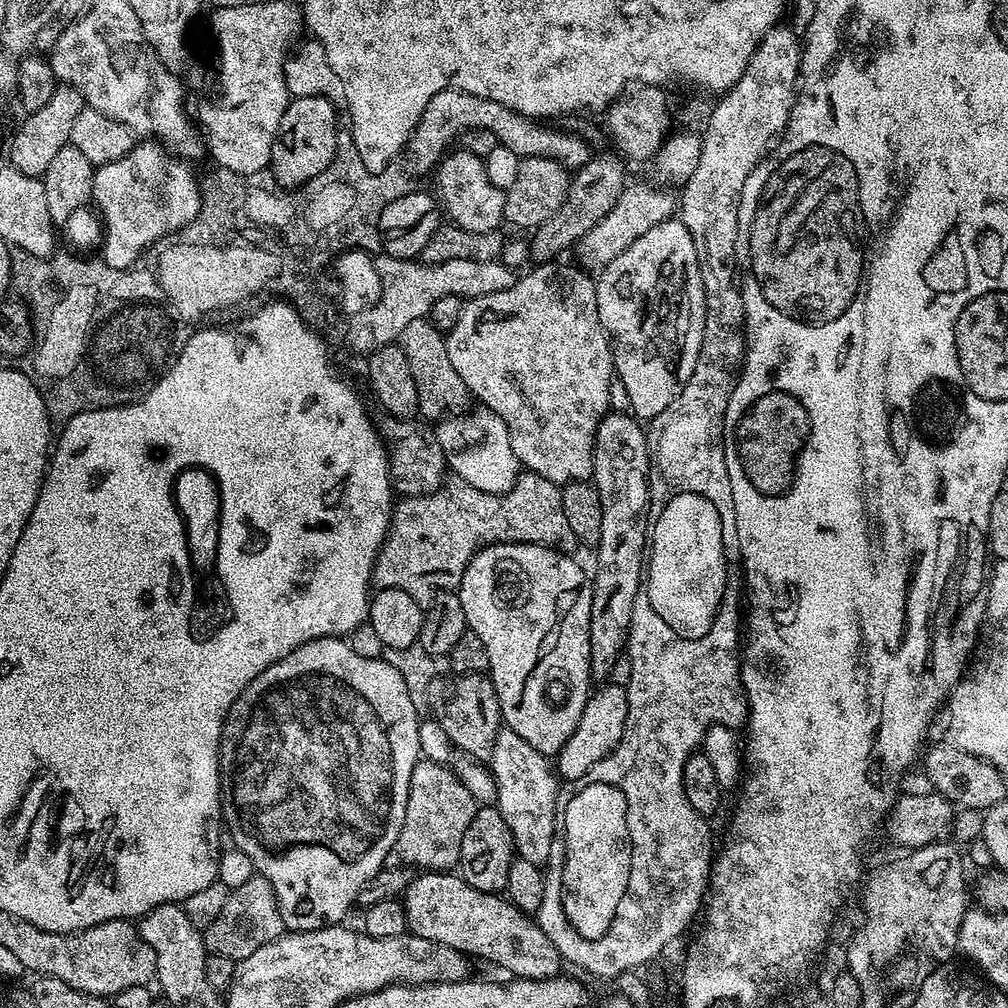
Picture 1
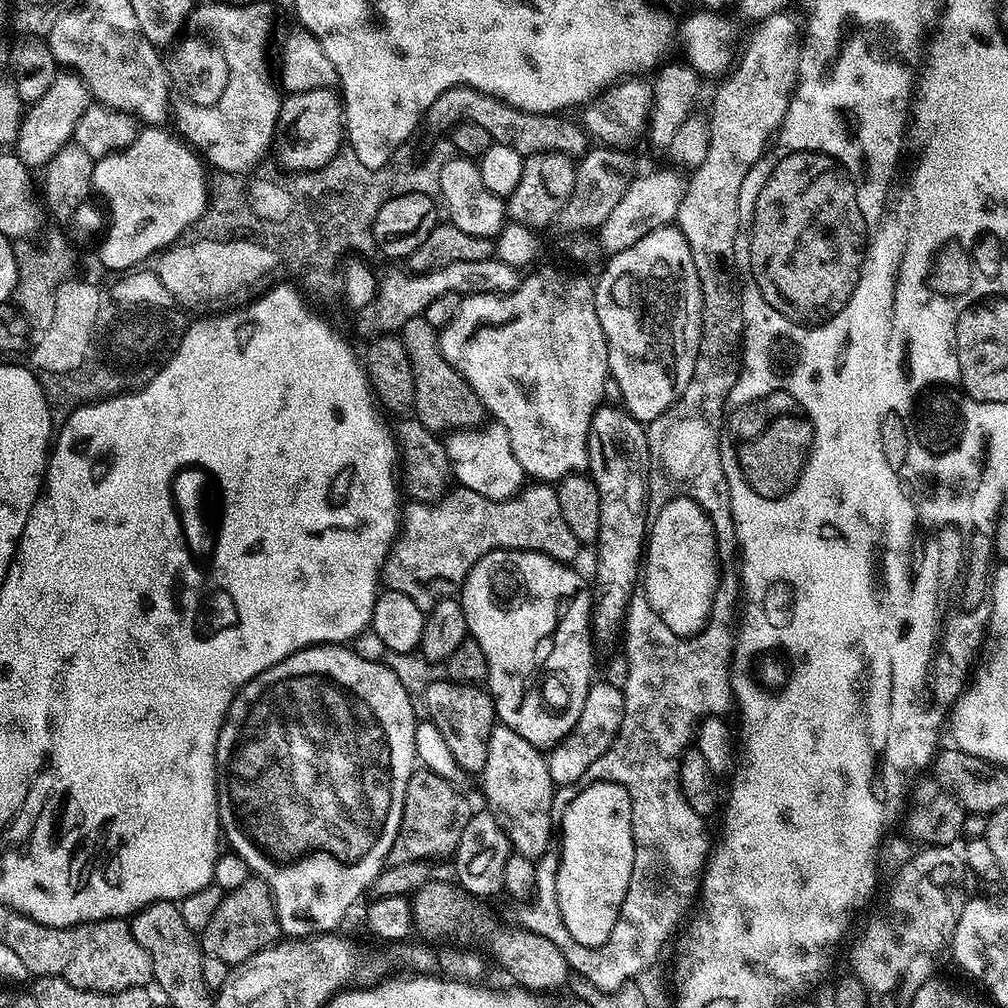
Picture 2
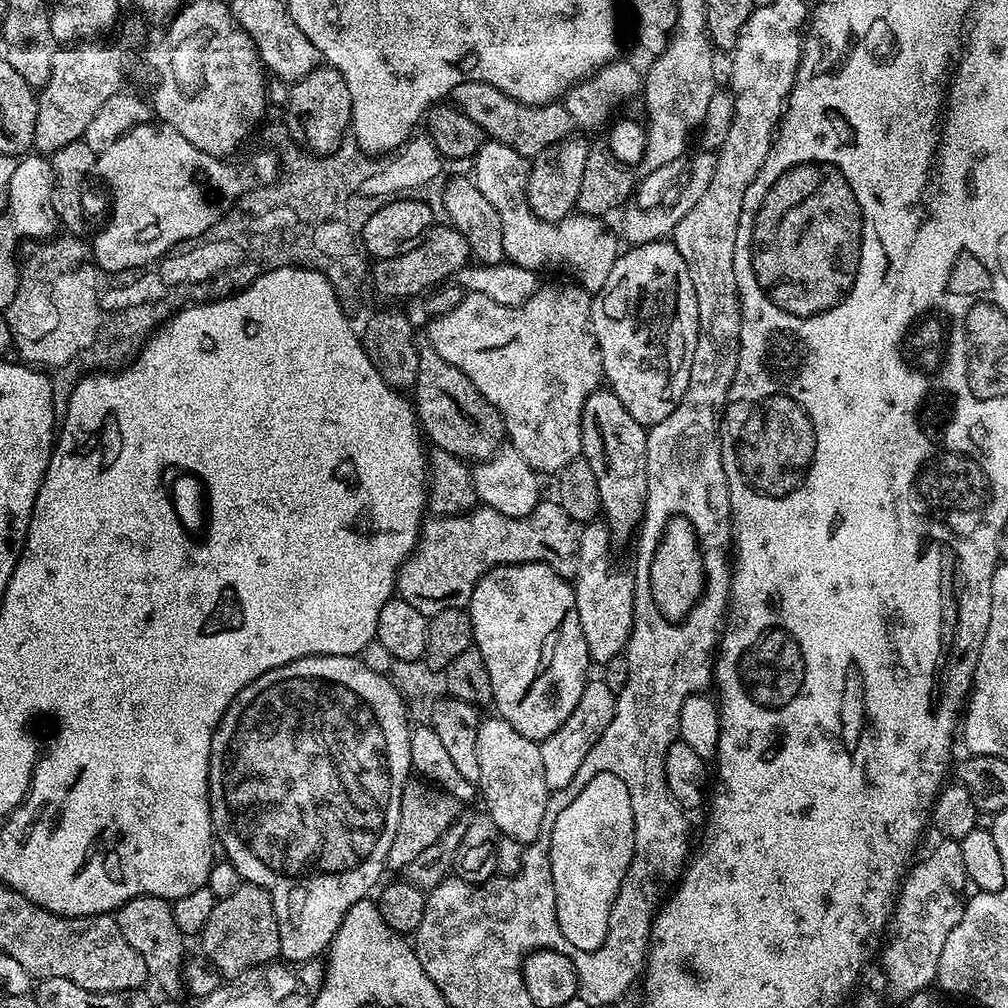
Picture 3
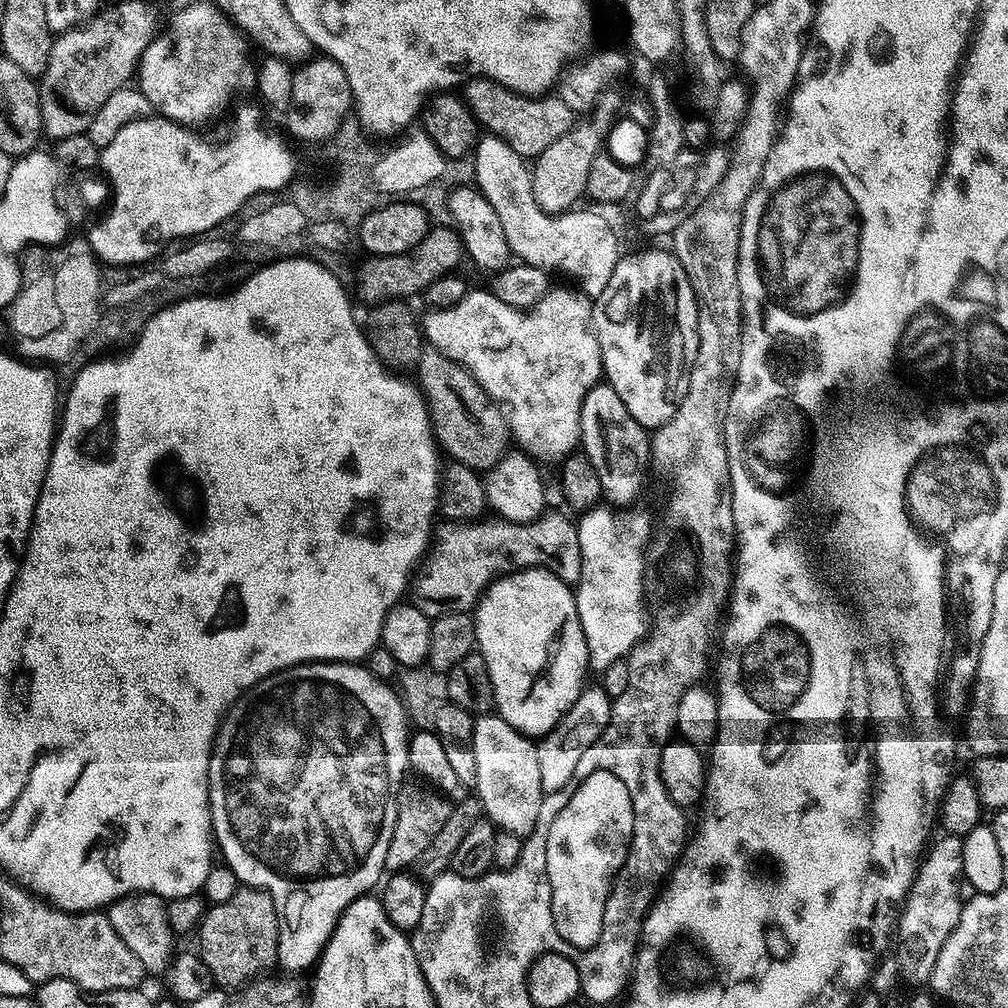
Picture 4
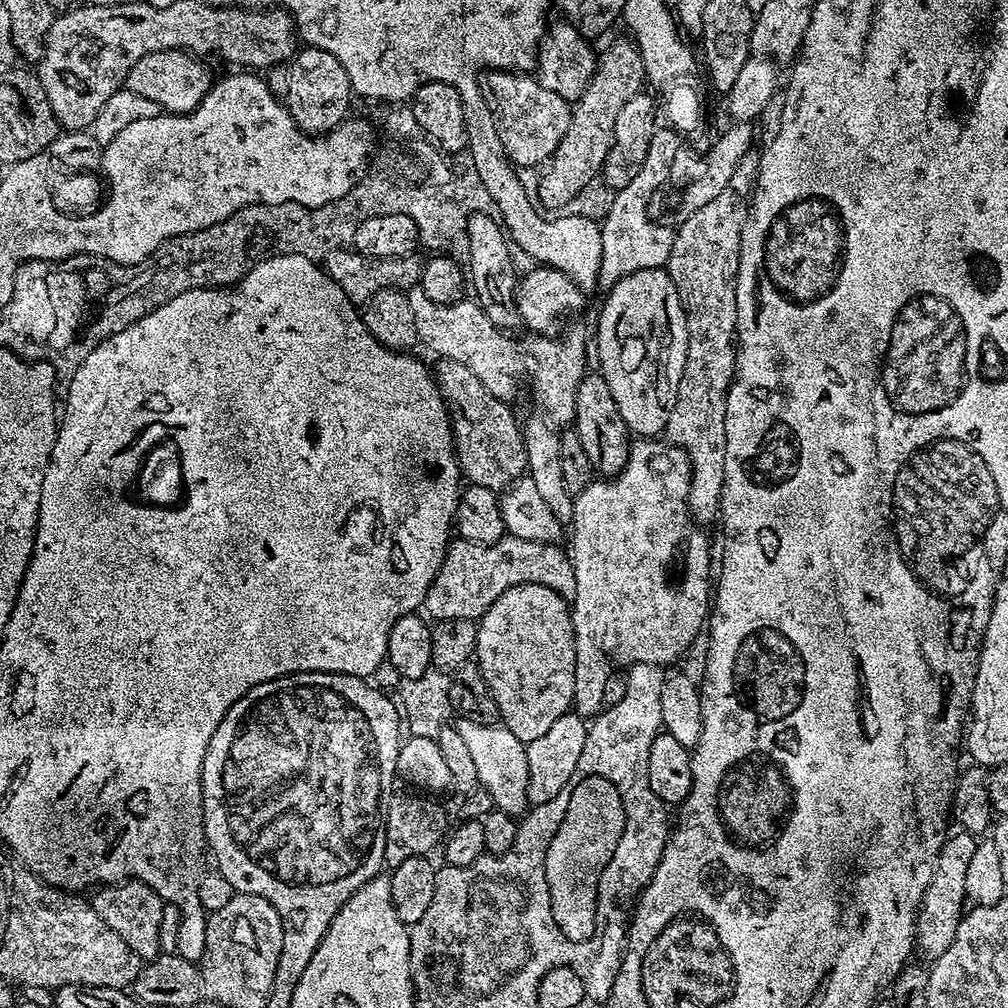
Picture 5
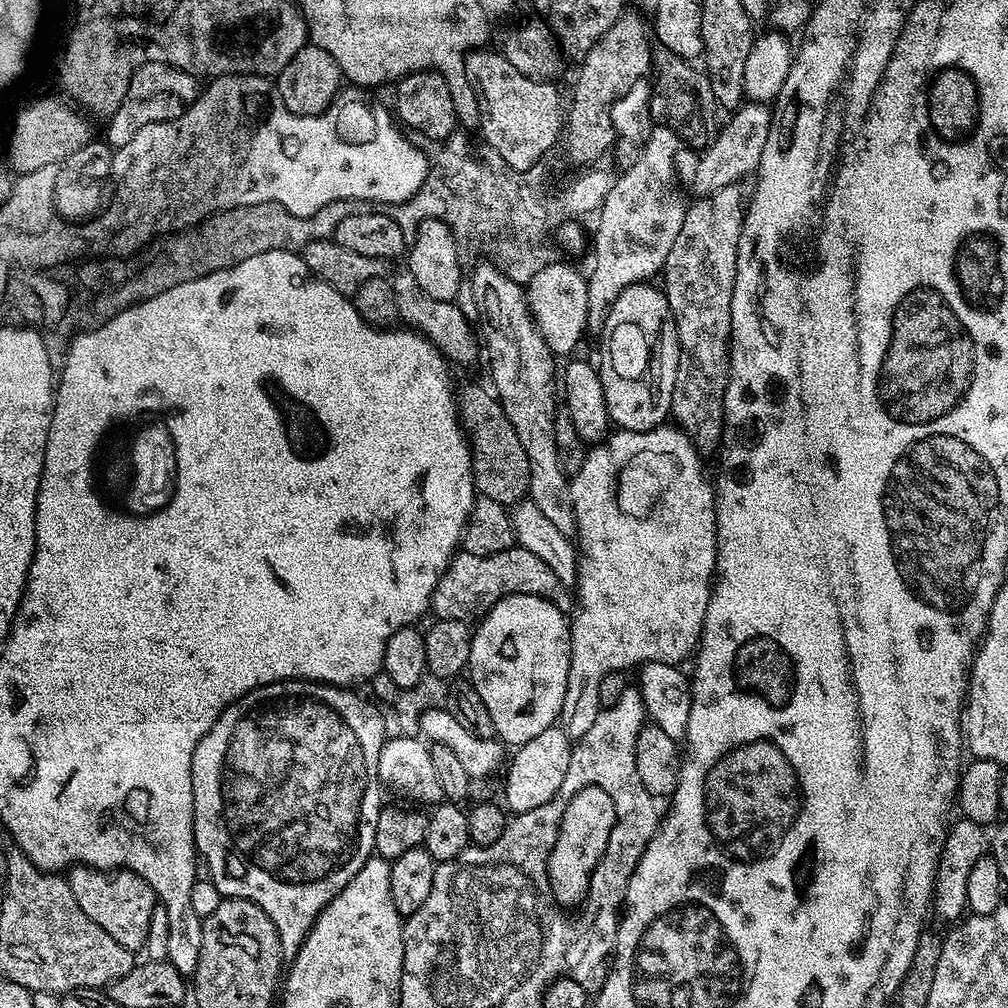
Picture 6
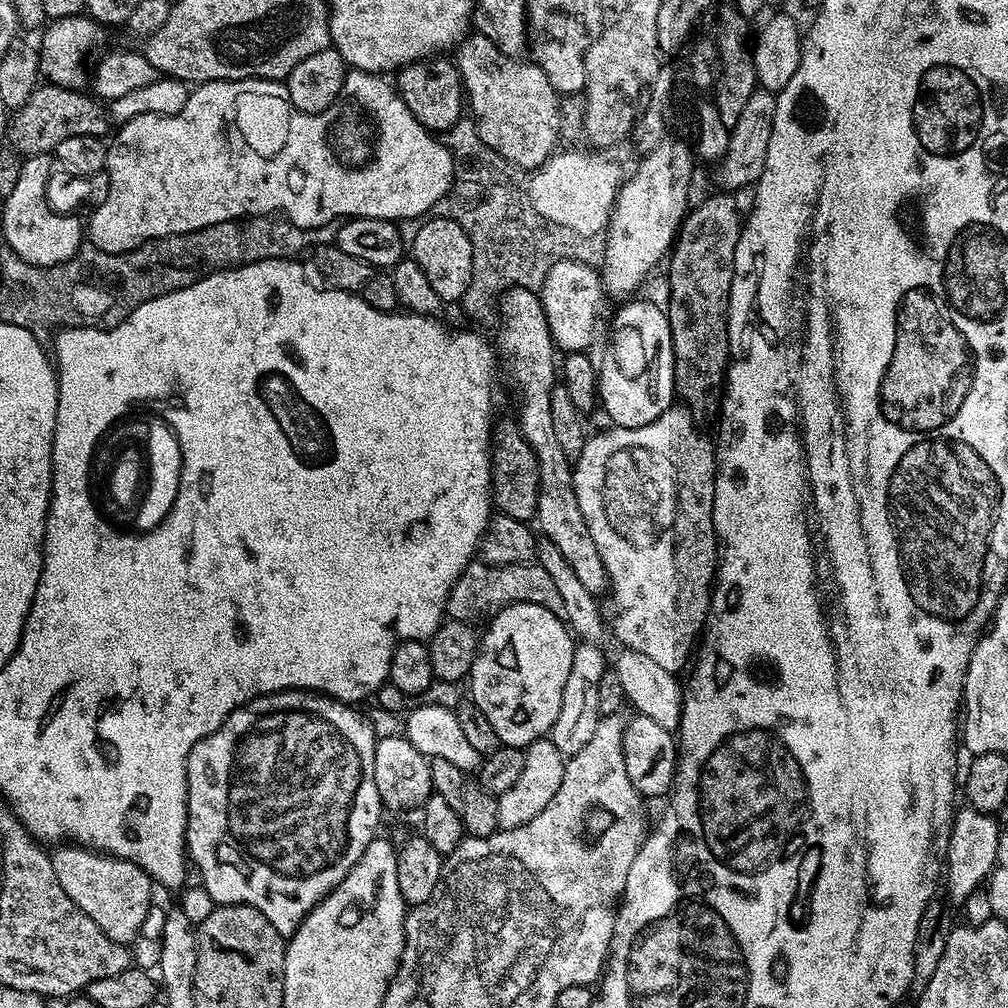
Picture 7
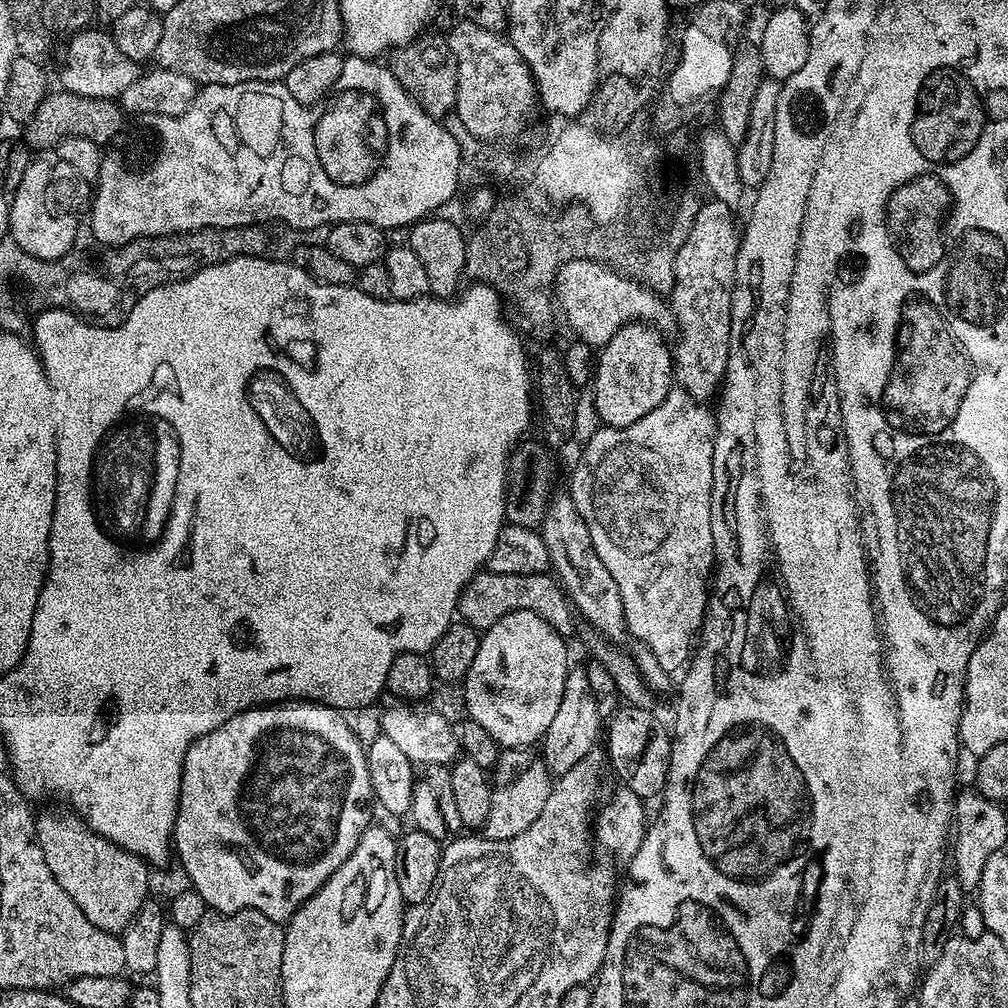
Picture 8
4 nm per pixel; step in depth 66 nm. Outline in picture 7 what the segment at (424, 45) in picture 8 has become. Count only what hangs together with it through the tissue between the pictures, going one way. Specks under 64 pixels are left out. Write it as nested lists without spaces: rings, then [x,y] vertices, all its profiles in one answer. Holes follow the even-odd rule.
[[[437,54],[426,60],[405,64],[395,73],[394,87],[400,93],[402,102],[422,122],[422,126],[433,134],[445,134],[454,126],[466,108],[466,93],[460,78],[460,70],[451,59]]]

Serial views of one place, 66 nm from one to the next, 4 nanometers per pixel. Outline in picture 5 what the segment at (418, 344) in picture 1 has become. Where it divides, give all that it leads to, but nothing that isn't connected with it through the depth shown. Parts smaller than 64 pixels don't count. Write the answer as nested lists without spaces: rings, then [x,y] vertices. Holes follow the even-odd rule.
[[[443,358],[434,364],[434,379],[440,396],[448,408],[452,427],[452,446],[456,450],[463,479],[468,484],[486,486],[486,490],[500,494],[528,471],[526,446],[521,421],[511,412],[509,401],[499,400],[482,382],[470,366]]]

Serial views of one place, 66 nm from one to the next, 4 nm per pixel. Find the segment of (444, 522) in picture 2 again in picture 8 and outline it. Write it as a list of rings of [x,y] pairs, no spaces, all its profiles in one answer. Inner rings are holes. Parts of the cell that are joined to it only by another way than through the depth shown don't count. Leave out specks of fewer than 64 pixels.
[[[487,570],[477,572],[476,577],[462,590],[458,616],[471,628],[486,630],[506,614],[518,610],[530,610],[538,614],[546,622],[550,622],[550,626],[554,626],[558,635],[565,638],[571,637],[572,627],[577,620],[564,589],[551,575],[522,574],[519,576],[518,574],[494,574]]]

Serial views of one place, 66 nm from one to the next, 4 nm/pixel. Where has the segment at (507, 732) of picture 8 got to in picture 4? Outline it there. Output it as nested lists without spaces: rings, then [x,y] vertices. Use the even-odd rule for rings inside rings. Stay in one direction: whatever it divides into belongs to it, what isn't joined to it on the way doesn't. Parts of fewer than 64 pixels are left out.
[[[523,568],[520,572],[510,572],[507,576],[501,576],[488,585],[488,589],[480,597],[480,602],[474,609],[474,619],[476,622],[476,648],[486,662],[486,670],[490,674],[490,682],[496,699],[495,711],[511,728],[518,730],[524,736],[529,738],[544,736],[566,714],[566,710],[570,710],[570,706],[574,706],[574,702],[586,684],[584,672],[586,673],[589,669],[586,640],[582,634],[582,624],[578,618],[573,589],[569,585],[563,584],[559,578],[545,568]]]

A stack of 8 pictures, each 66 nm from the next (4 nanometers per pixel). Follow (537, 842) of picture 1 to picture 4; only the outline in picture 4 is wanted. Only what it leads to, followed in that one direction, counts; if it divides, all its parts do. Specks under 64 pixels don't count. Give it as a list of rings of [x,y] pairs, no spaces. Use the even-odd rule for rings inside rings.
[[[484,714],[473,723],[472,749],[476,763],[475,795],[479,796],[484,815],[497,829],[512,832],[525,837],[538,822],[538,810],[542,806],[546,793],[542,790],[542,778],[538,775],[538,756],[536,744],[529,737],[511,728],[498,714]]]

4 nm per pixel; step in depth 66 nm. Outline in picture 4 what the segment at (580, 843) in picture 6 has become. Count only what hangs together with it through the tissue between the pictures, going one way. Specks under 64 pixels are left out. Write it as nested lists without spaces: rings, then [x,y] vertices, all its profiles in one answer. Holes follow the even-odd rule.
[[[600,772],[600,776],[592,776],[592,780],[588,780],[588,784],[584,784],[584,788],[576,792],[576,796],[572,796],[572,804],[568,804],[568,808],[560,813],[560,820],[556,820],[556,824],[552,826],[547,865],[555,895],[554,922],[559,925],[563,936],[577,945],[592,944],[596,940],[600,930],[600,913],[604,908],[588,908],[588,904],[596,904],[596,900],[604,901],[605,896],[600,896],[600,892],[604,892],[604,888],[600,888],[600,880],[584,880],[584,884],[576,880],[576,868],[572,868],[572,864],[576,864],[580,840],[584,840],[584,832],[576,832],[576,828],[584,828],[584,824],[596,824],[596,820],[600,820],[600,824],[608,824],[608,828],[612,828],[612,836],[600,836],[604,844],[596,844],[596,836],[592,836],[592,840],[584,840],[584,852],[588,852],[588,848],[612,848],[612,852],[616,852],[616,860],[624,860],[632,837],[628,828],[634,828],[634,810],[629,796],[624,796],[625,791],[626,788],[620,788],[620,784],[612,780],[612,776],[604,776],[604,772]],[[576,808],[600,808],[600,816],[596,816],[596,812],[584,812],[584,816],[580,816]],[[580,820],[584,820],[584,824],[580,824]],[[568,828],[572,828],[572,836],[568,836]],[[576,836],[580,836],[580,840],[576,840]],[[568,840],[572,840],[572,844],[568,844]],[[560,848],[564,848],[564,856],[560,856]],[[568,852],[572,852],[572,856],[568,856]],[[568,900],[576,900],[576,908],[564,908]]]

